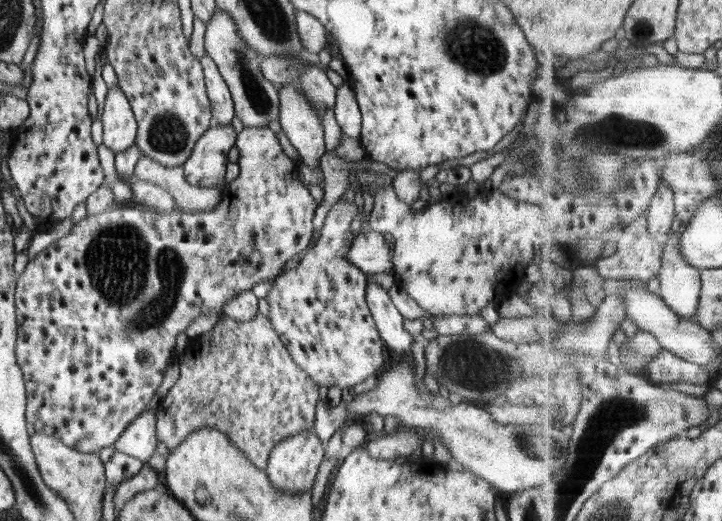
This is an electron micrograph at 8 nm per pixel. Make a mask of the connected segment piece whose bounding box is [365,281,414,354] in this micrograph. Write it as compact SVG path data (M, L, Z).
M368 282L365 300L383 344L396 353L409 353L414 338L403 328L403 318L389 292L378 283Z

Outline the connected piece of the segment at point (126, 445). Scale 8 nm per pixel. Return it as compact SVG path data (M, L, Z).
M144 411L116 439L115 450L148 463L156 450L156 411Z

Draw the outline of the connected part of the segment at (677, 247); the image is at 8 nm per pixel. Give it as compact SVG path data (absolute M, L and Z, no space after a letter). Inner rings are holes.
M682 237L664 239L661 292L669 306L685 318L696 320L703 298L703 269L694 266L682 248Z

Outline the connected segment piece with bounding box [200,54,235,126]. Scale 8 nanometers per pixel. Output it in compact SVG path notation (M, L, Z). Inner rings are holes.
M208 54L200 59L203 76L205 79L205 88L211 102L212 114L215 124L220 126L228 126L231 124L232 118L235 116L234 102L231 92L227 88L225 81L213 61Z

